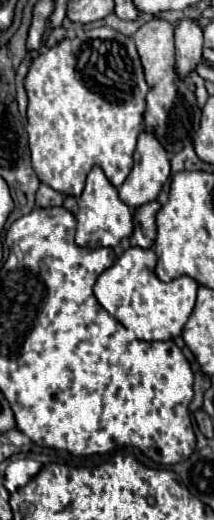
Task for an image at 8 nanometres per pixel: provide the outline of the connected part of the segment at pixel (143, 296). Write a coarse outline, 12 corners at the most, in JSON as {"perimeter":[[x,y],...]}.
{"perimeter":[[124,250],[98,302],[140,340],[180,336],[196,302],[190,276],[162,282],[156,252]]}

